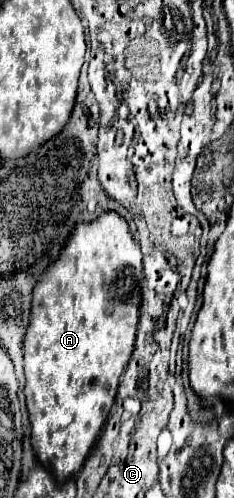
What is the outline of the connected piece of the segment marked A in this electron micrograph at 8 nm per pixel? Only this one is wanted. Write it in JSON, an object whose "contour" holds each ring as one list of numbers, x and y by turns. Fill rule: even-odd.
{"contour":[[107,211,99,215,99,219,75,225,59,257,43,271,33,289,31,319,23,339,23,371,27,379,23,393,33,425,31,443,35,455,57,481,79,471,111,411,119,377,135,349,141,315,141,285,143,261,139,243,133,239,127,221,119,213]]}

